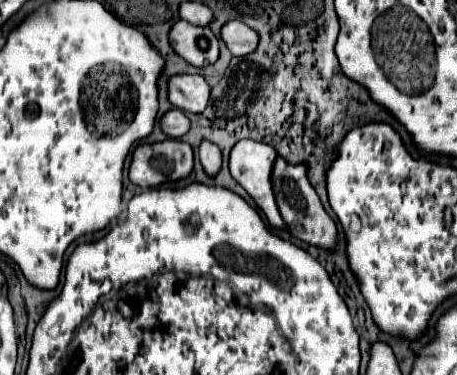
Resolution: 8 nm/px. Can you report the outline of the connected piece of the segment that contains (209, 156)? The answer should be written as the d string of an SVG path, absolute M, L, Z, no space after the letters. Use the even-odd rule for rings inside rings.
M203 140L199 147L198 158L205 172L213 177L219 172L222 165L222 154L217 145Z

